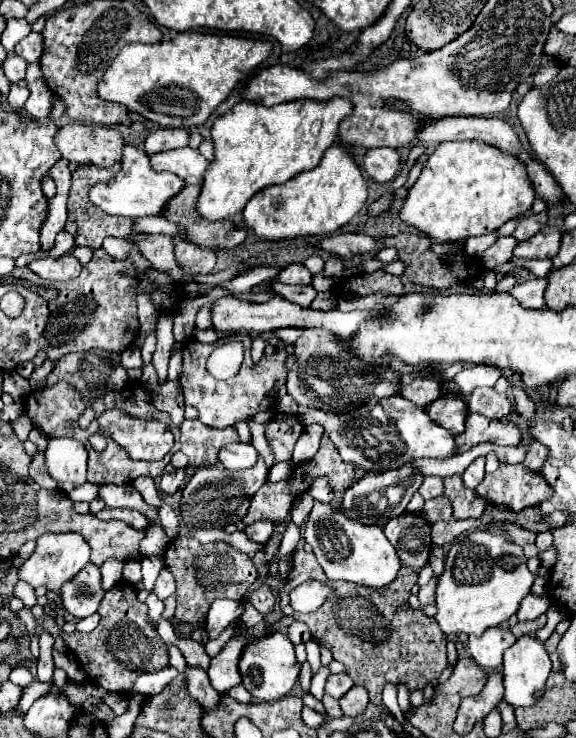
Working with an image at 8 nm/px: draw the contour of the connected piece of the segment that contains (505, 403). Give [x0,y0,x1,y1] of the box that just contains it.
[467,388,515,418]

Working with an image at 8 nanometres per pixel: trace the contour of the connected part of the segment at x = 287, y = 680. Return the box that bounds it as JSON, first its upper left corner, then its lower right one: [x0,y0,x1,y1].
[239,632,301,702]

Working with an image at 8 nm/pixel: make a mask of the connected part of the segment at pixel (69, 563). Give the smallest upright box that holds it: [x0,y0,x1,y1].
[19,532,89,592]

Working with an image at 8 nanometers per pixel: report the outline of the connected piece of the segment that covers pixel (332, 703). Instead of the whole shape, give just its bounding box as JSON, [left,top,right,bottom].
[323,696,343,718]

